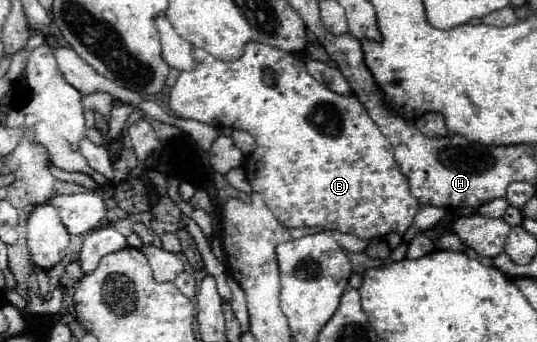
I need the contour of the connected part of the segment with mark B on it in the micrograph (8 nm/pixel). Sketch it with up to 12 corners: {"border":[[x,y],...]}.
{"border":[[253,43],[193,49],[171,109],[253,135],[289,229],[403,235],[421,205],[365,107]]}

